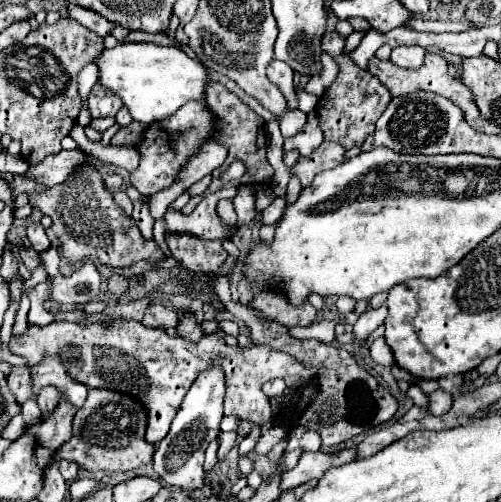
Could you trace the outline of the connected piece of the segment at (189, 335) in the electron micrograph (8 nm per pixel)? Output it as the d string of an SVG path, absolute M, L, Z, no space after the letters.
M191 312L183 314L183 320L179 320L179 324L175 326L175 330L177 330L177 334L181 334L183 338L193 340L193 342L197 342L203 336L201 326L195 322L195 316Z

